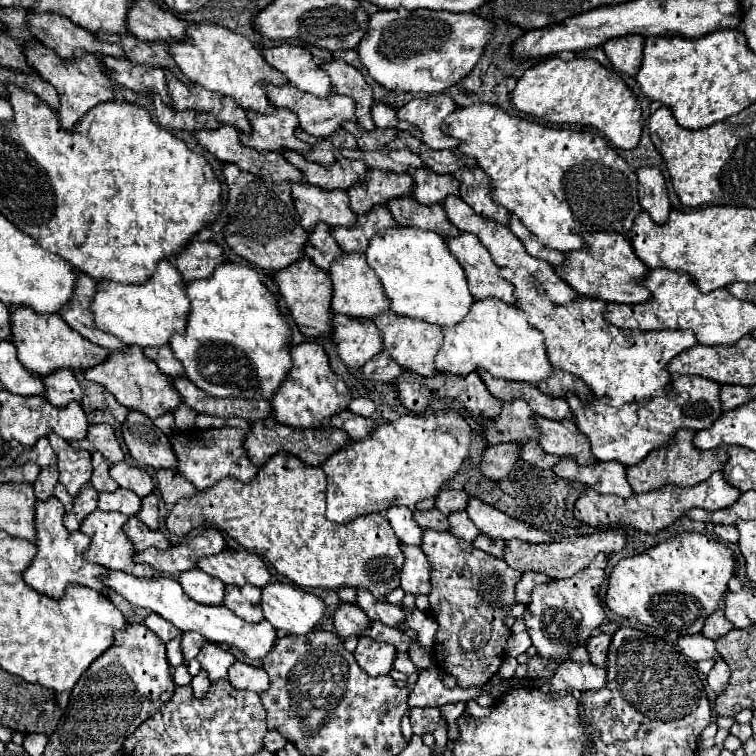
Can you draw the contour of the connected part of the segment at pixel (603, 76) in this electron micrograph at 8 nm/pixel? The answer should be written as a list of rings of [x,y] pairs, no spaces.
[[[553,56],[529,70],[519,78],[511,102],[517,110],[527,112],[535,118],[545,118],[553,124],[579,124],[591,126],[621,150],[633,150],[641,140],[641,106],[631,88],[621,76],[597,60],[573,58],[563,60]]]

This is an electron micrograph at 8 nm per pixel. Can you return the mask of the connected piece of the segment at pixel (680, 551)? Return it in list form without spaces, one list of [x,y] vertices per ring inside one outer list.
[[[683,532],[659,542],[657,546],[645,550],[643,554],[619,560],[609,574],[605,604],[615,614],[623,618],[635,618],[653,628],[665,626],[669,630],[675,630],[679,636],[695,634],[695,632],[701,632],[705,618],[717,610],[723,594],[727,592],[727,582],[733,574],[735,574],[733,552],[725,544],[705,534]]]

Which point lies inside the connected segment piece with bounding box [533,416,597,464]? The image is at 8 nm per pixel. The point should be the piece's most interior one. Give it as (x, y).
(560, 437)

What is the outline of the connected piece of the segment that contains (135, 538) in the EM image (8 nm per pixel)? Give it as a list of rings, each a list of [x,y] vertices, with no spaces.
[[[131,516],[127,520],[127,524],[123,526],[123,532],[129,536],[129,540],[133,542],[133,548],[137,550],[147,550],[147,548],[165,550],[171,546],[171,542],[159,530],[147,528],[137,516]]]

